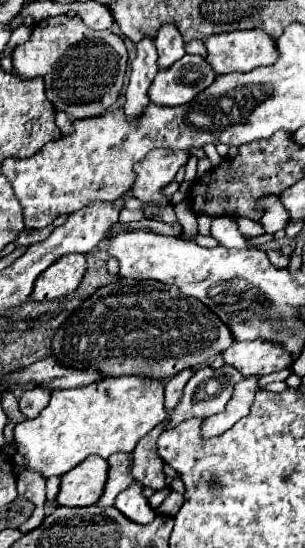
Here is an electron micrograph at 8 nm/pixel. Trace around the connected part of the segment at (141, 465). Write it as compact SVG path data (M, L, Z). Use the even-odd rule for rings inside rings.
M158 424L152 432L148 432L132 450L132 476L138 484L148 486L152 490L164 490L164 472L162 472L162 460L156 452L156 440L160 432L164 430L164 424Z

